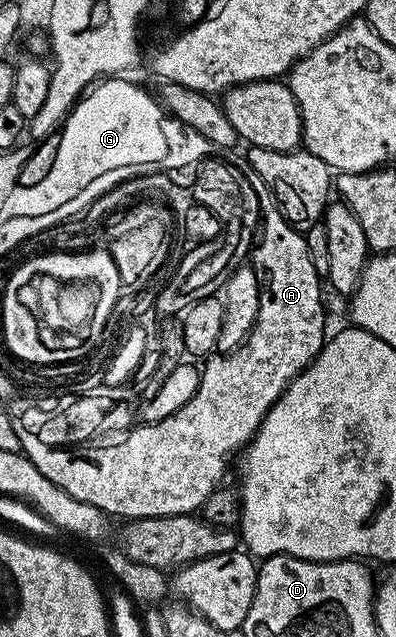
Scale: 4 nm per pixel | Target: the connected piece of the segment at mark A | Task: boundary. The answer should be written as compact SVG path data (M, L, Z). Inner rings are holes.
M242 159L237 162L237 167L246 176L250 190L254 192L260 224L264 229L264 239L256 242L258 250L255 248L250 255L259 282L259 311L242 345L230 353L207 356L204 361L206 366L203 364L200 369L202 378L200 387L196 387L196 395L192 395L192 399L188 399L188 403L184 403L176 415L141 424L138 433L126 441L126 445L119 445L116 449L87 450L86 453L50 453L50 449L30 449L25 453L36 467L40 467L40 475L48 475L56 487L68 491L68 495L84 503L92 503L92 507L102 510L111 518L167 517L201 510L214 490L223 484L222 476L234 452L236 457L239 451L245 450L250 444L264 415L268 415L268 411L280 400L292 379L296 379L296 375L311 365L327 340L326 309L322 306L323 282L316 267L312 267L312 255L308 255L305 236L286 222L264 179L252 171L249 163Z

